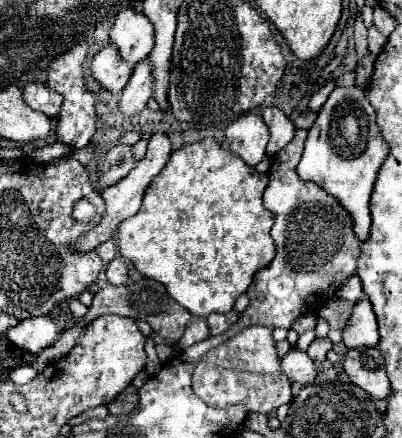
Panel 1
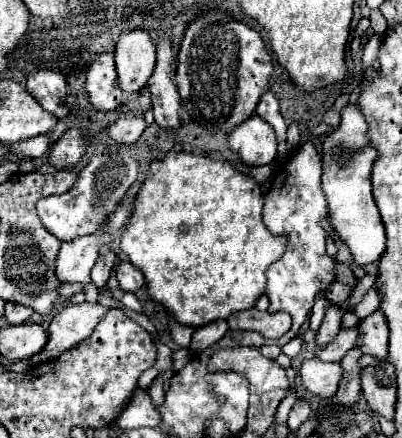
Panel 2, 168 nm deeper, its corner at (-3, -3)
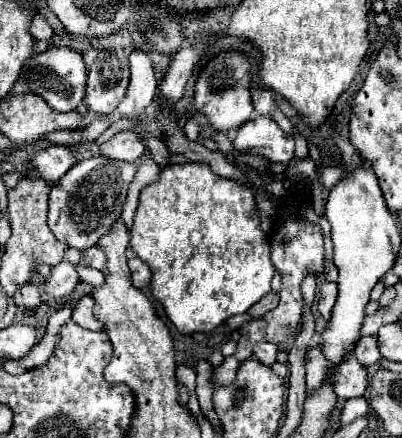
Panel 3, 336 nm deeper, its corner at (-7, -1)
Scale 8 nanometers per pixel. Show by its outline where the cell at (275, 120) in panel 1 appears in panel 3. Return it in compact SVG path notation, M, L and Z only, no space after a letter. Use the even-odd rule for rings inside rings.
M255 87L253 89L253 107L257 111L257 115L271 115L277 107L277 103L273 101L273 95L269 89L265 87Z

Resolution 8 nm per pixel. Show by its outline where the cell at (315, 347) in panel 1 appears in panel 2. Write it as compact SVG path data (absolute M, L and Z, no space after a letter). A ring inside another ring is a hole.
M327 303L325 307L325 317L323 317L323 323L317 331L317 345L327 345L329 341L335 339L335 335L339 333L341 329L341 319L343 319L343 309L339 309L337 305L333 303Z

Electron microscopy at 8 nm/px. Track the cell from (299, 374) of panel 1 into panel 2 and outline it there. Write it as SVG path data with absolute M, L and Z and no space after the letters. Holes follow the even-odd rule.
M311 357L301 365L299 377L307 391L311 391L313 395L319 395L321 399L329 399L339 389L343 369L339 363L325 363L317 357Z

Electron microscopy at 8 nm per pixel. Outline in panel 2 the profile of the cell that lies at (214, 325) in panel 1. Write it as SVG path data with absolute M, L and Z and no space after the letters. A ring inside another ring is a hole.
M245 309L239 311L235 315L231 315L229 319L229 327L235 329L253 329L257 333L261 333L267 339L279 339L281 335L285 335L291 329L291 315L289 313L269 313L269 311L259 311L259 309Z

